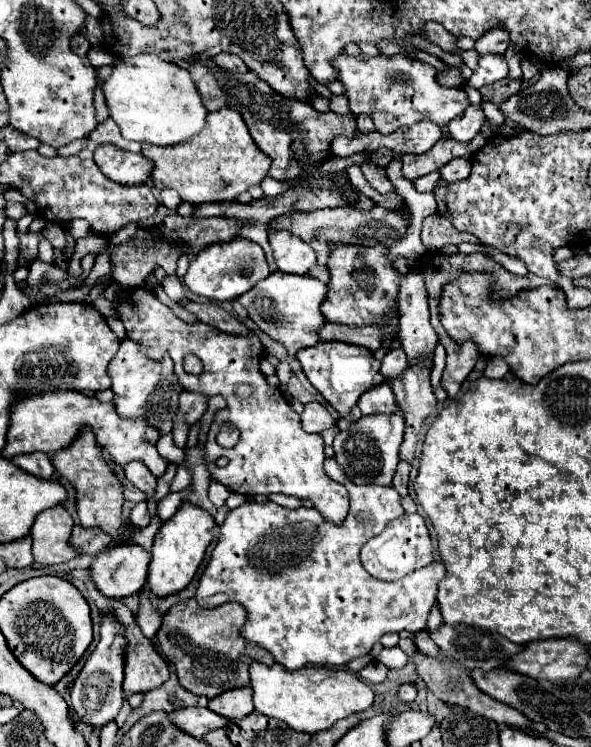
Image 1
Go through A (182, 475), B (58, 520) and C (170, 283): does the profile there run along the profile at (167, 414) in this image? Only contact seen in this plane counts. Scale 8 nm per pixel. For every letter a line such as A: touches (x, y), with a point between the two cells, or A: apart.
A: apart
B: apart
C: apart

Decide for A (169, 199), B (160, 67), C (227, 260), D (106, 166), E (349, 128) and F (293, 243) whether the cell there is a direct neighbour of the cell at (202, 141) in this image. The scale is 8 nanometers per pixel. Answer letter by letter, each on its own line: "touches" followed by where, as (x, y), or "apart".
A: touches (174, 190)
B: touches (180, 141)
C: apart
D: touches (152, 164)
E: touches (249, 132)
F: apart

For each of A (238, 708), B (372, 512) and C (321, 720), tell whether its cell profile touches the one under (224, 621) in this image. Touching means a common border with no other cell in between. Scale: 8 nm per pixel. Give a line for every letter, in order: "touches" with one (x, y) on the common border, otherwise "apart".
A: touches (229, 689)
B: touches (241, 626)
C: touches (261, 663)

